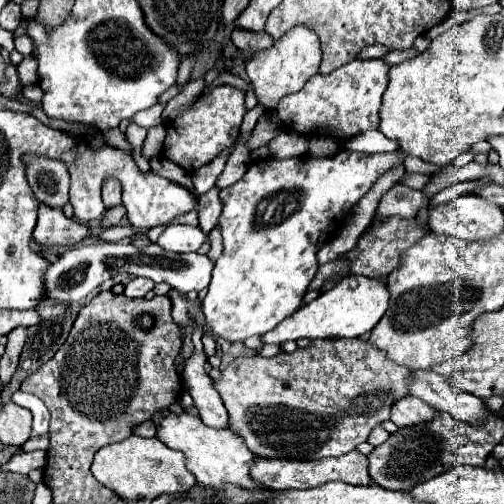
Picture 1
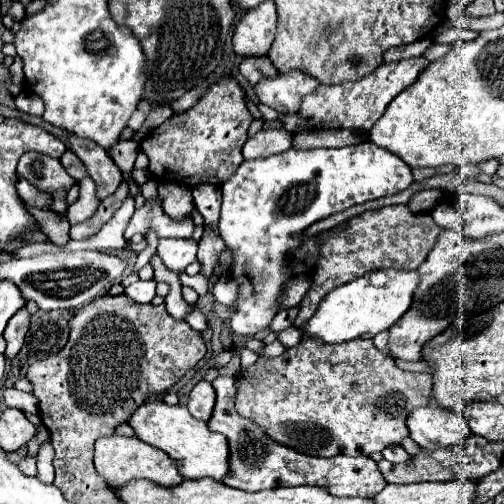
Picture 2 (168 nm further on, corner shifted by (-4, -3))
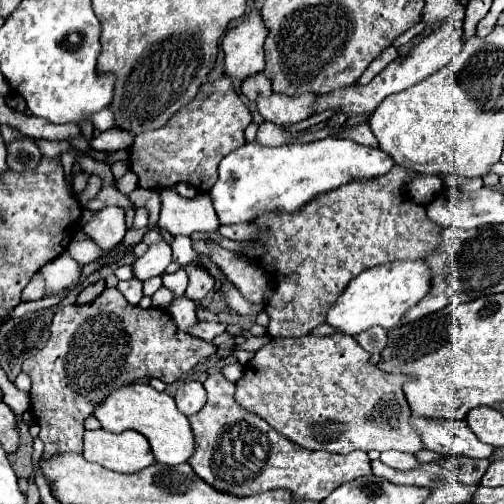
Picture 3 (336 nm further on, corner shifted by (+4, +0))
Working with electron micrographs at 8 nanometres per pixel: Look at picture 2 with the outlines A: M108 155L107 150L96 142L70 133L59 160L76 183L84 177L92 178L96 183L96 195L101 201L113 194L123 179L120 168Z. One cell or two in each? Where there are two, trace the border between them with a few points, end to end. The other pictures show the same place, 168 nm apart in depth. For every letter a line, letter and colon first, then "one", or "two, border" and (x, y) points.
A: two, border (65, 149), (67, 147), (83, 163), (87, 176)

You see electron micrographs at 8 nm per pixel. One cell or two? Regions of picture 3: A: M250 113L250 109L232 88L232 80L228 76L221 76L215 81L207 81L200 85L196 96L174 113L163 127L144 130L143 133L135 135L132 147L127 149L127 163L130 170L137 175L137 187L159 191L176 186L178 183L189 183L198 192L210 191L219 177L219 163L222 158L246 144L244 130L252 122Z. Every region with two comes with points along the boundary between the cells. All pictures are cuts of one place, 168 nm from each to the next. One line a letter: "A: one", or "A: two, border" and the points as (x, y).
A: one

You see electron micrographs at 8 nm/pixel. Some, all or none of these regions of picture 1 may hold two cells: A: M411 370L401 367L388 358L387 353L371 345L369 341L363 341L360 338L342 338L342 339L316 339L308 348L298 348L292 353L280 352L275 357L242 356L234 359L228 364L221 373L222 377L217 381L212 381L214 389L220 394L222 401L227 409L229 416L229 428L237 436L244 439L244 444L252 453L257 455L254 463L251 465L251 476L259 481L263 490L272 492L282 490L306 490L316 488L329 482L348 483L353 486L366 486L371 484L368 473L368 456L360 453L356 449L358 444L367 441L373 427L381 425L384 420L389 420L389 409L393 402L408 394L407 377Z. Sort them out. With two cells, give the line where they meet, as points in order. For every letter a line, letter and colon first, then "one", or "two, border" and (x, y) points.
A: two, border (355, 449), (353, 448), (341, 455), (312, 460), (263, 459), (257, 456)

